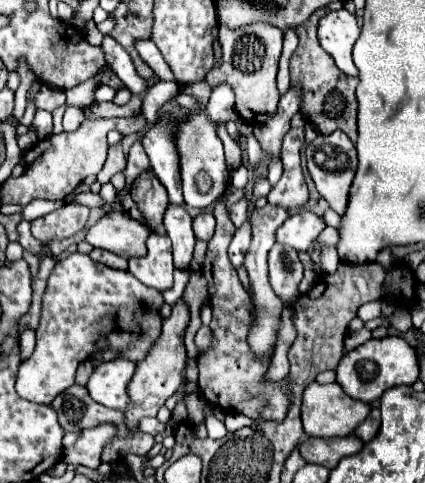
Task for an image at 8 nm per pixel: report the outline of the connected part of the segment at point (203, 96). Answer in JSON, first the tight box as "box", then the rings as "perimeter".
{"box":[182,80,210,108],"perimeter":[[[202,80],[202,82],[196,82],[196,84],[188,84],[188,86],[184,86],[182,88],[186,94],[192,94],[192,96],[196,96],[198,100],[200,100],[200,108],[204,108],[206,106],[206,102],[208,102],[208,96],[210,96],[210,86],[206,86],[206,82]]]}

